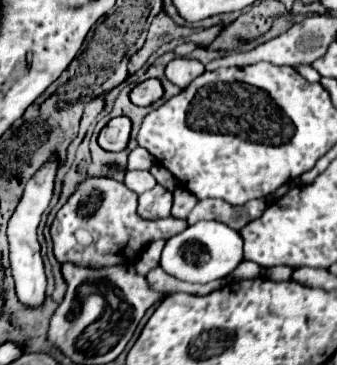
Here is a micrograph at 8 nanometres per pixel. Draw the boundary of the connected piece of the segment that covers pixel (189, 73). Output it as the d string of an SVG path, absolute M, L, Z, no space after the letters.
M174 58L166 66L166 78L180 88L186 88L202 72L204 72L204 66L192 58Z

